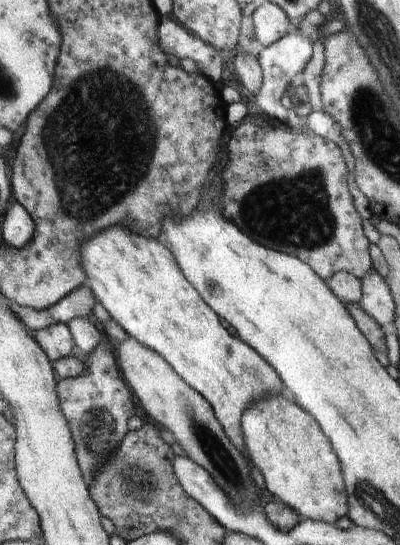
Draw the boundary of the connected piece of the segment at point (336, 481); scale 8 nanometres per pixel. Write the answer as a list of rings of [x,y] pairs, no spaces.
[[[271,395],[244,412],[242,428],[248,452],[266,478],[266,492],[274,494],[300,518],[335,525],[338,519],[347,515],[349,506],[340,460],[308,412],[282,396]]]

